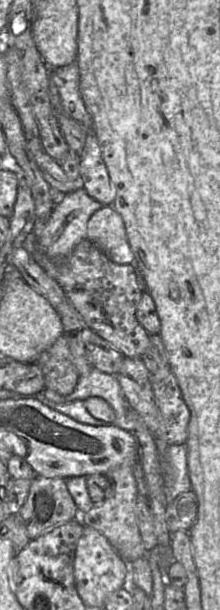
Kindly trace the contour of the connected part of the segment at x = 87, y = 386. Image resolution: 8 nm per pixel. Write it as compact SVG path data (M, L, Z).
M92 368L86 376L79 376L77 385L69 395L59 393L44 387L43 393L47 399L58 404L70 403L75 400L85 401L90 397L104 399L115 413L114 425L131 431L129 404L116 376L102 373Z

